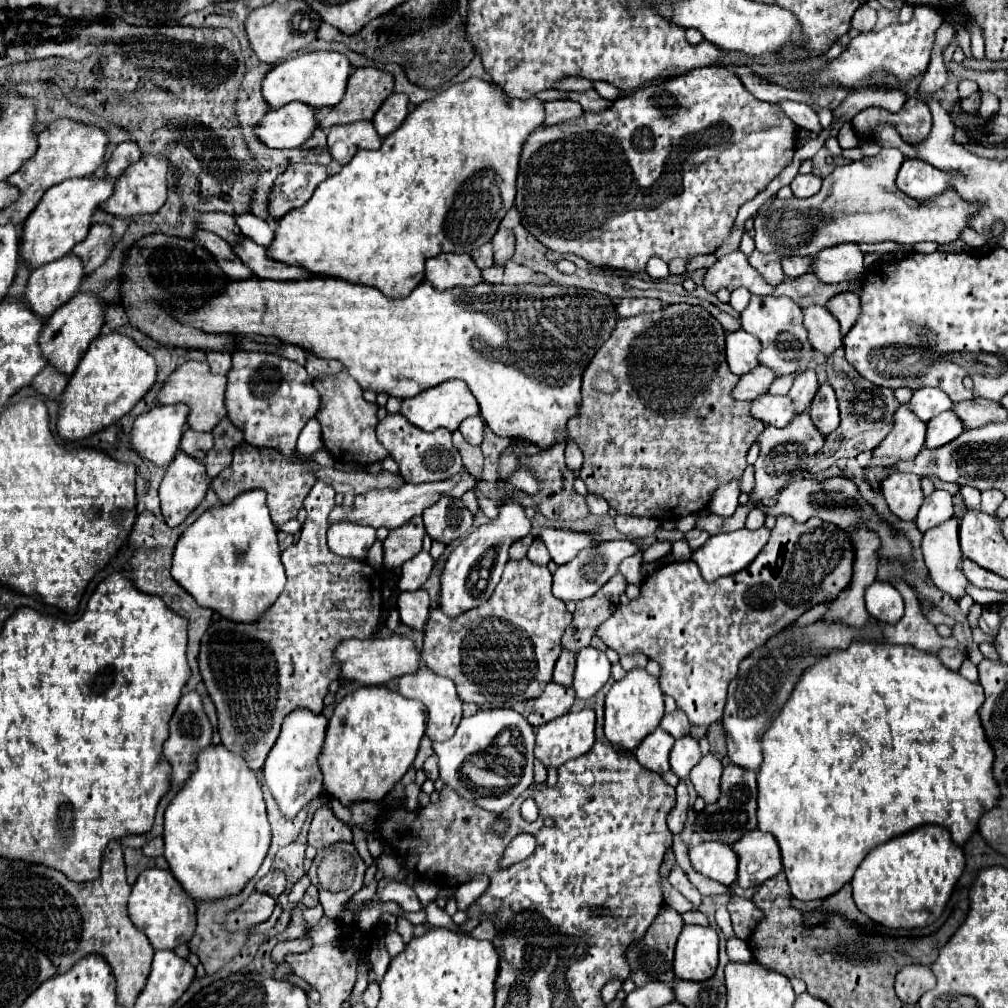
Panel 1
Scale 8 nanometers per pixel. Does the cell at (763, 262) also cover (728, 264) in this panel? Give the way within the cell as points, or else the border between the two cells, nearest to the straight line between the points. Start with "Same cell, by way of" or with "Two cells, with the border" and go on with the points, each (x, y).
Two cells, with the border (748, 256), (749, 263), (765, 278), (765, 281), (767, 281), (767, 283), (777, 285)

